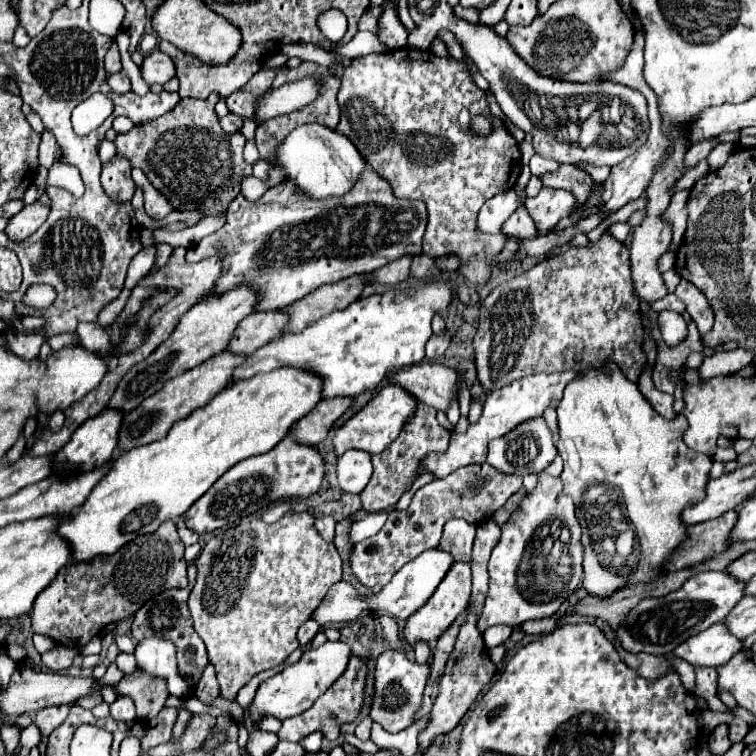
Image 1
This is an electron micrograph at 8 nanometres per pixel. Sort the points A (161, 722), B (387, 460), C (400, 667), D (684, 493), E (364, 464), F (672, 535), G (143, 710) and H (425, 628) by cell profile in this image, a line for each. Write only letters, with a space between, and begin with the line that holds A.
A
B
C
D F
E
G
H

